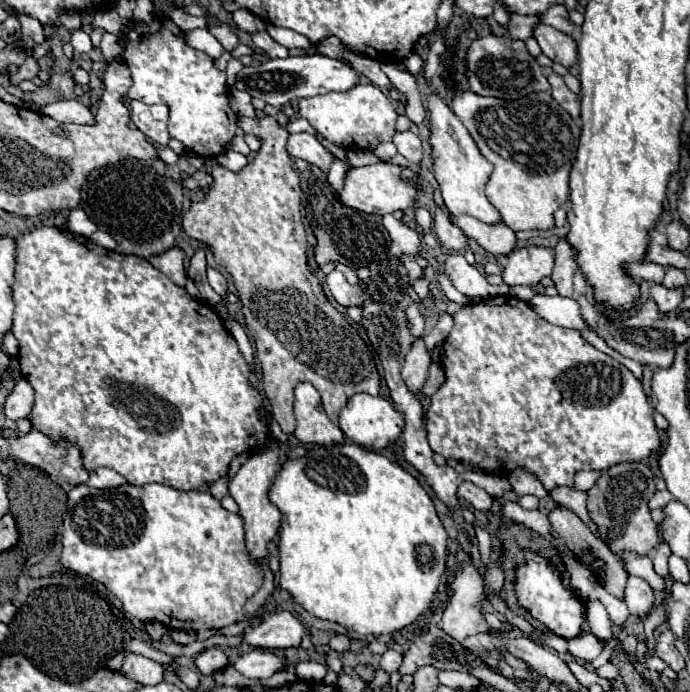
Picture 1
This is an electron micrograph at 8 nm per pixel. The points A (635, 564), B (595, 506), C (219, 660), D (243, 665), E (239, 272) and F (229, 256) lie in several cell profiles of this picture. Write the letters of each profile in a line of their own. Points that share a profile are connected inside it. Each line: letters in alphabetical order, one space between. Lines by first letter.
A
B
C
D
E F

